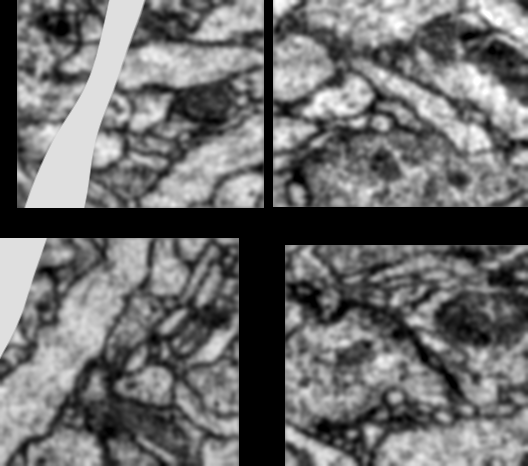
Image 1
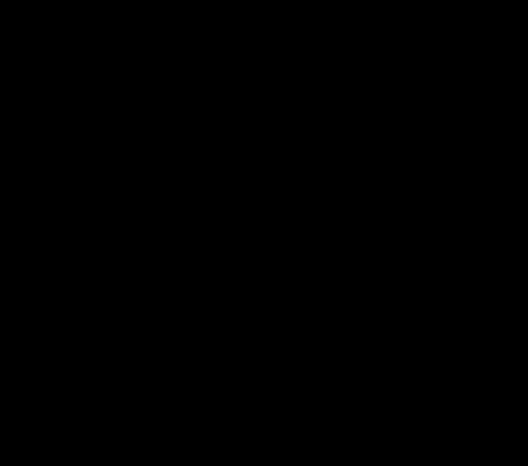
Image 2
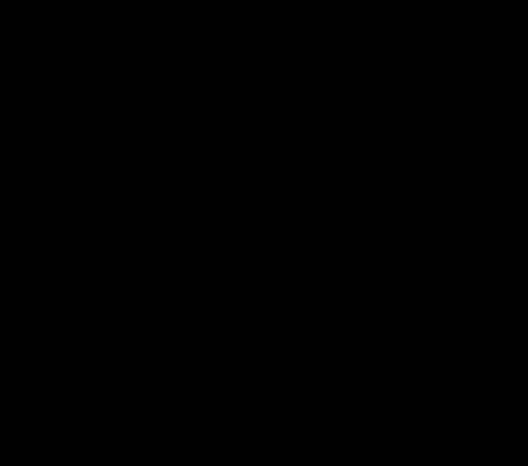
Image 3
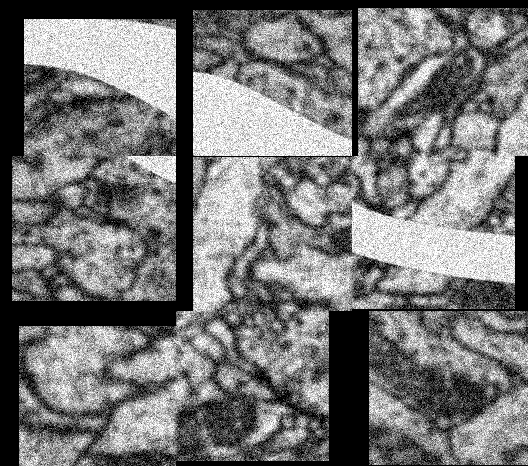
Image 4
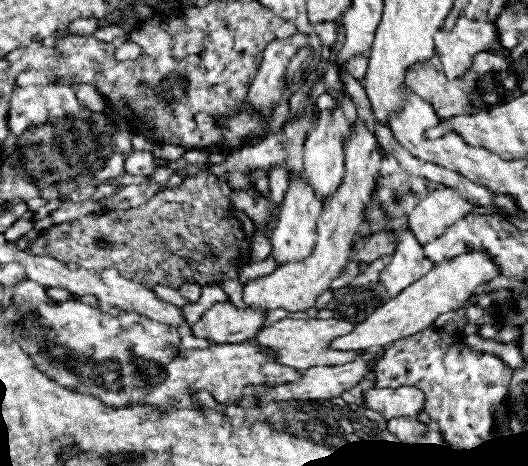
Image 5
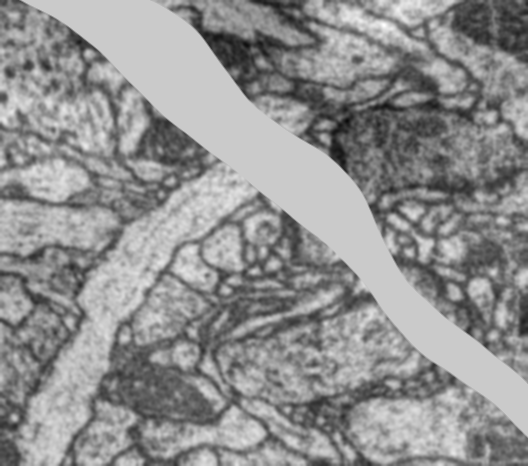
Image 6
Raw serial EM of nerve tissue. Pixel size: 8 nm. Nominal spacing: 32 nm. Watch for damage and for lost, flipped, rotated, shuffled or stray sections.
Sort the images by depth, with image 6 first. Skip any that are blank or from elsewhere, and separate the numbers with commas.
6, 4, 1, 5

